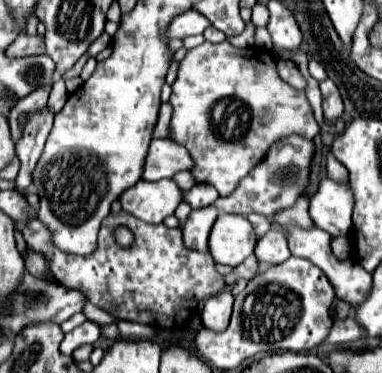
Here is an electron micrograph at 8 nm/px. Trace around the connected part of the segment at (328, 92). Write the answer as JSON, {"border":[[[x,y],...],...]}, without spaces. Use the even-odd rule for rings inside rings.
{"border":[[[333,80],[321,82],[321,94],[323,94],[323,116],[325,120],[337,120],[343,114],[343,100],[339,96],[337,86]]]}

